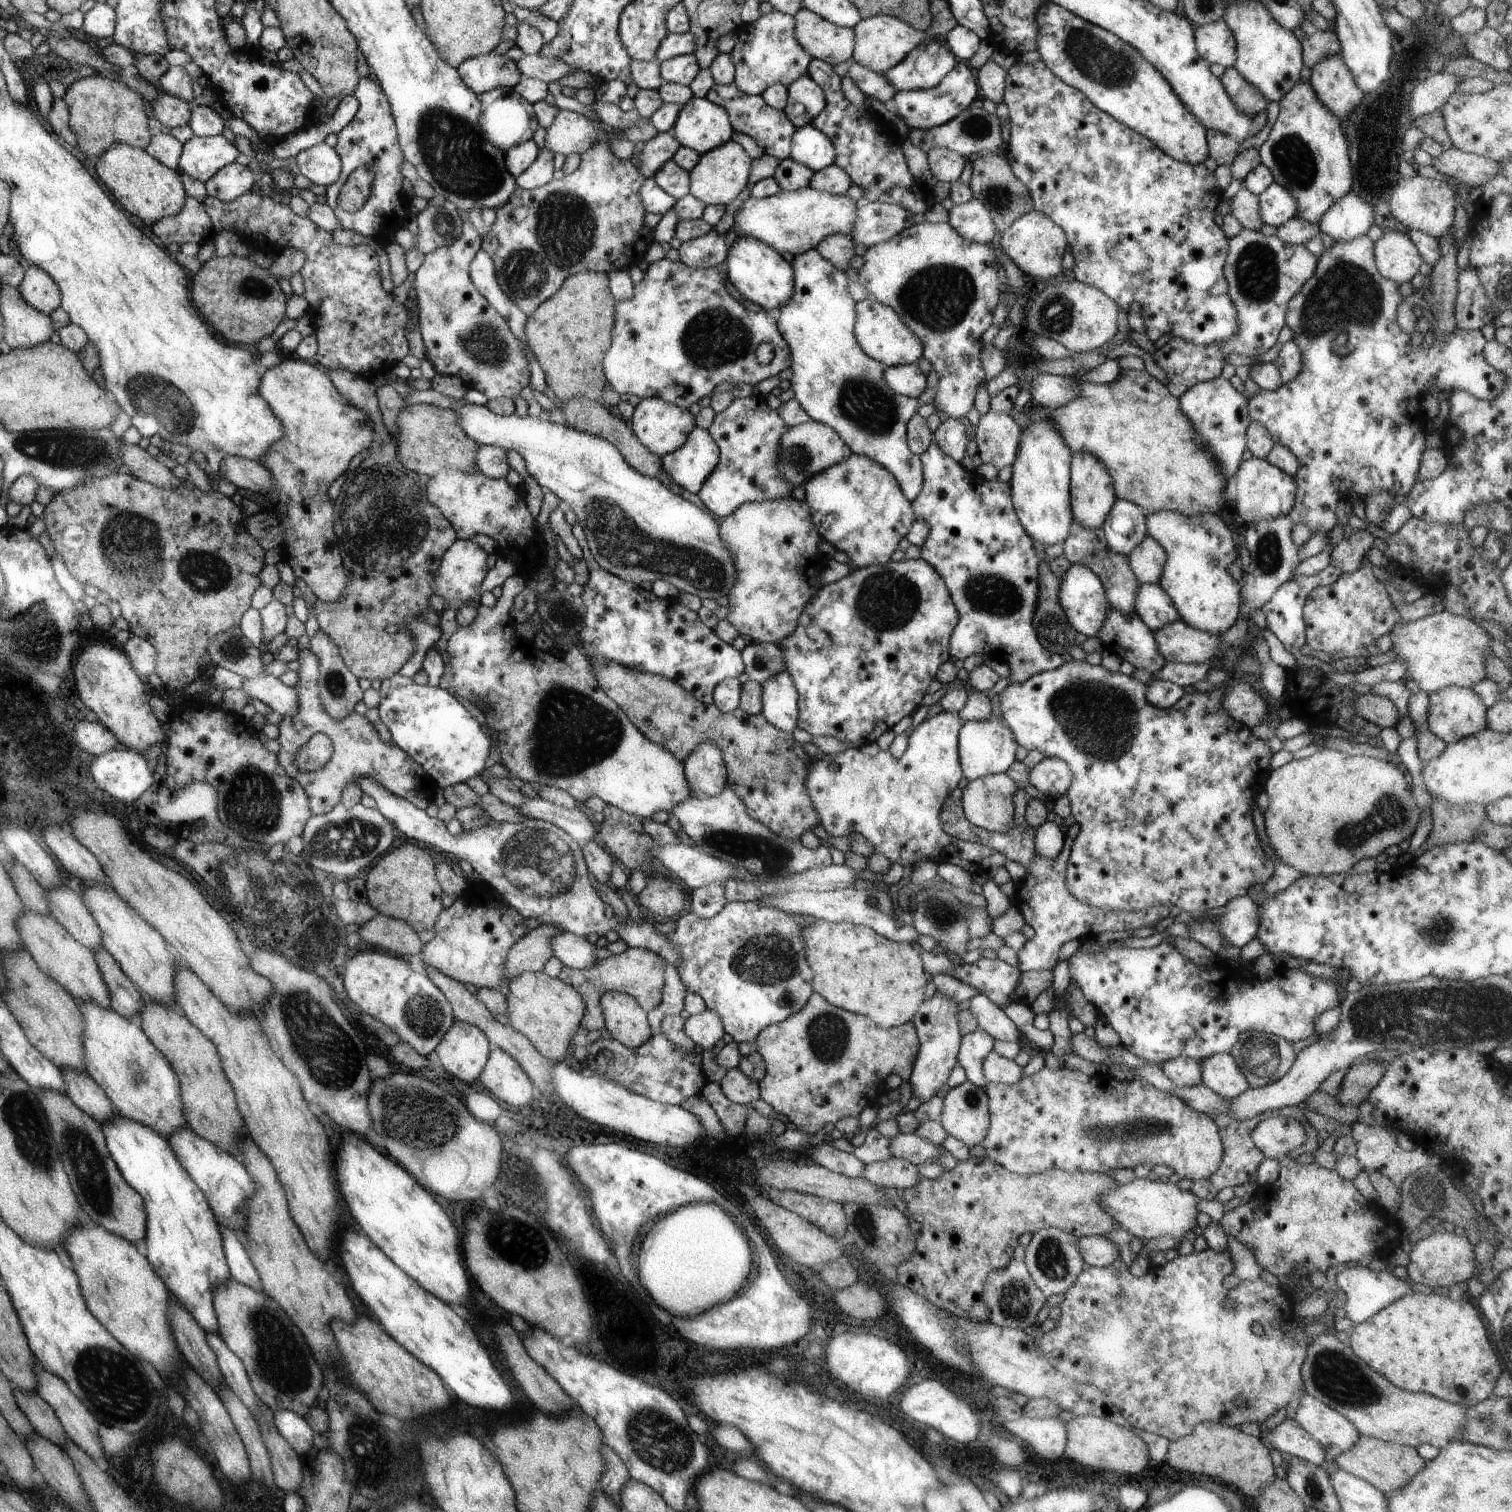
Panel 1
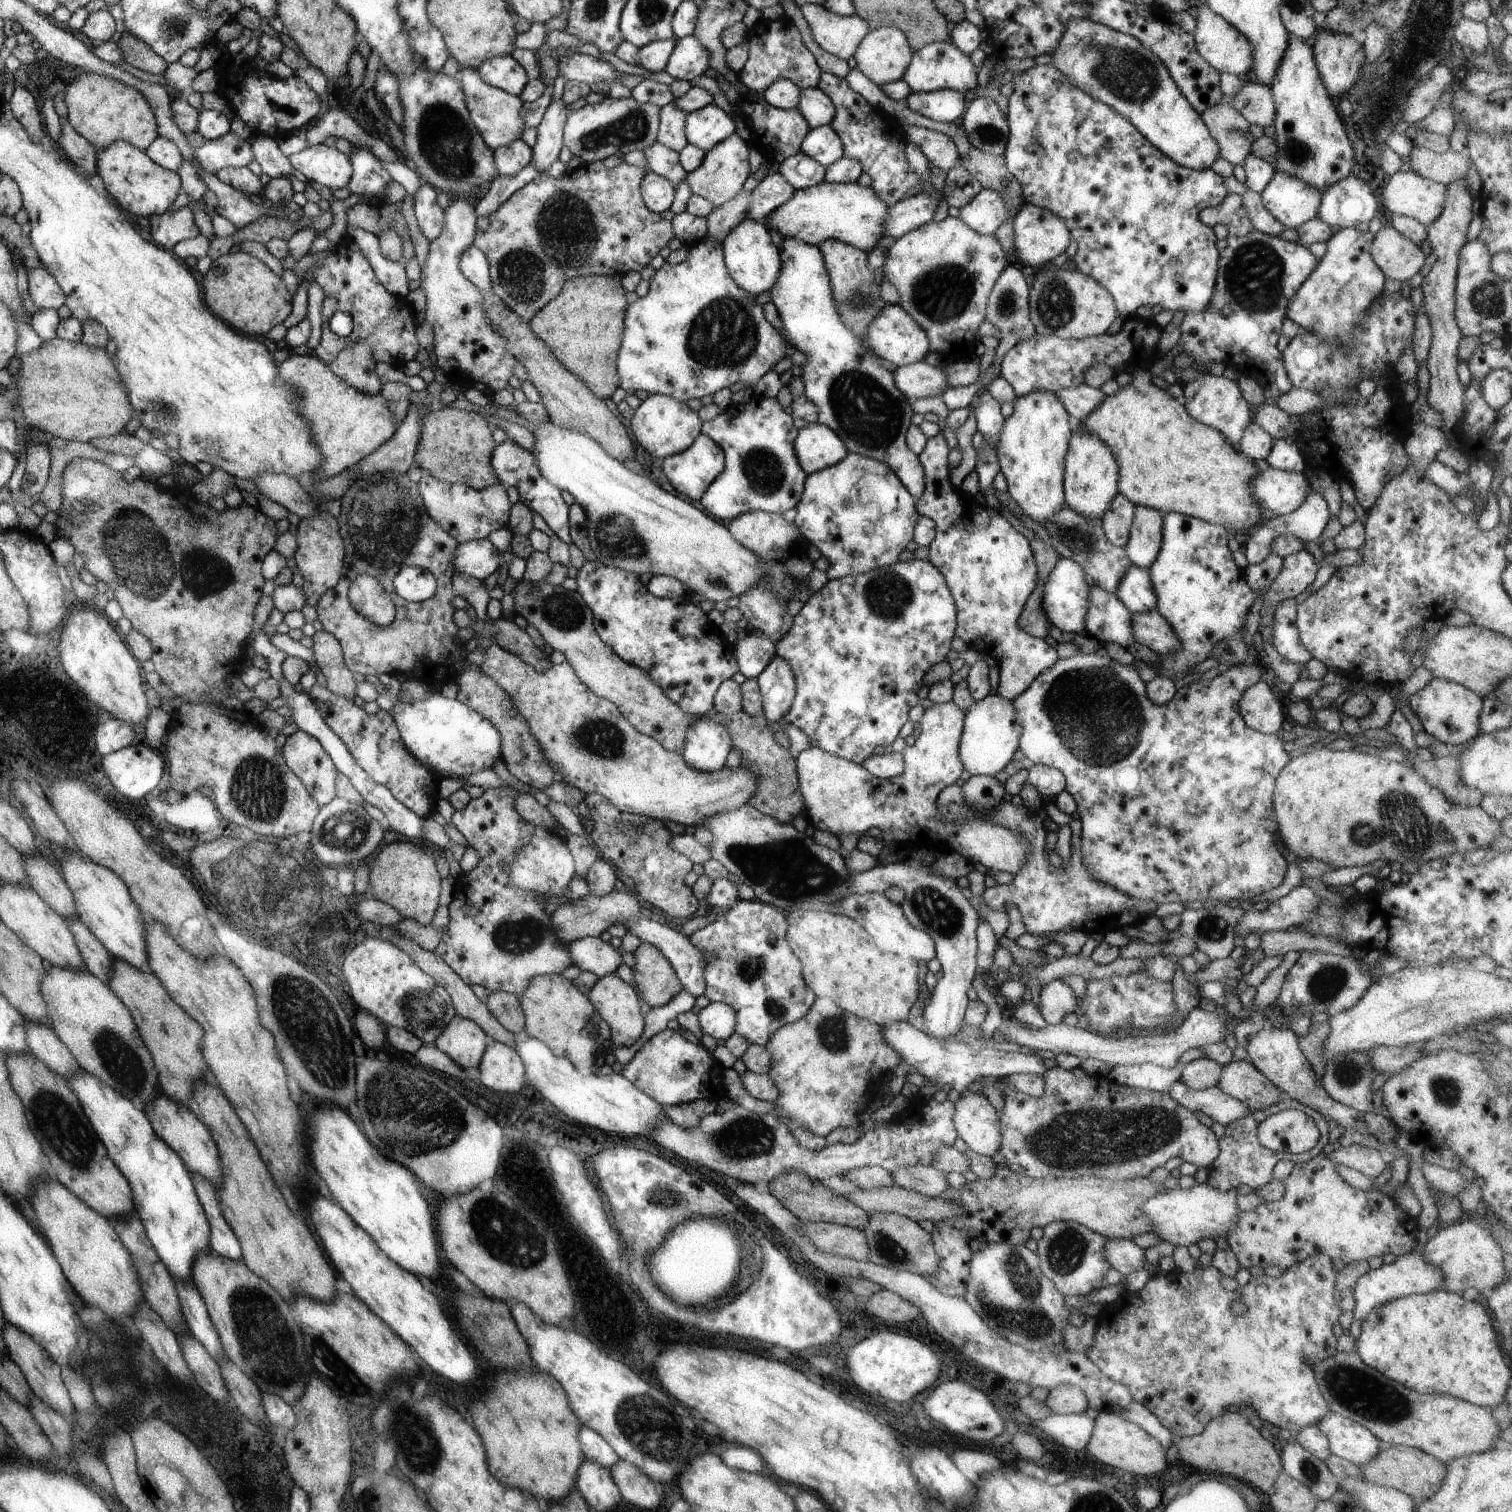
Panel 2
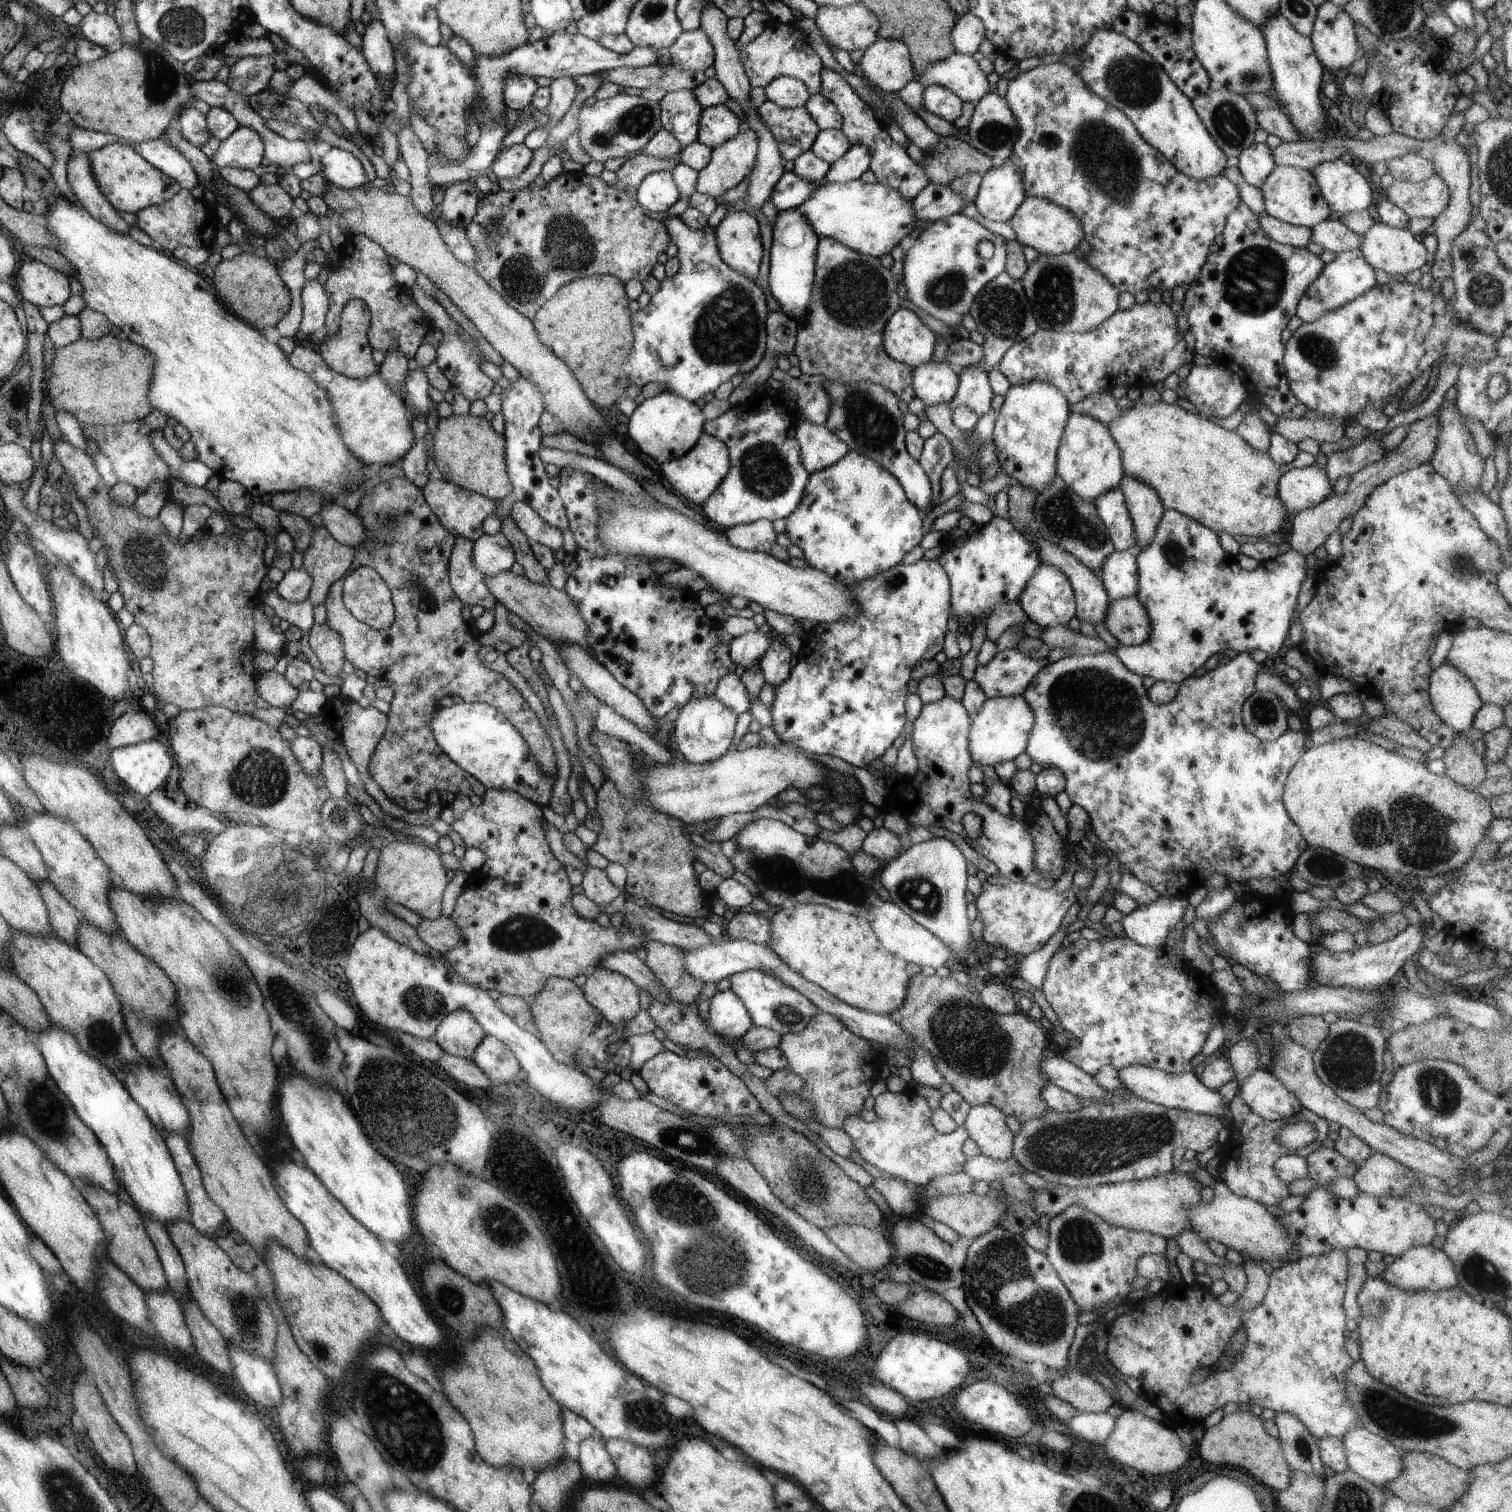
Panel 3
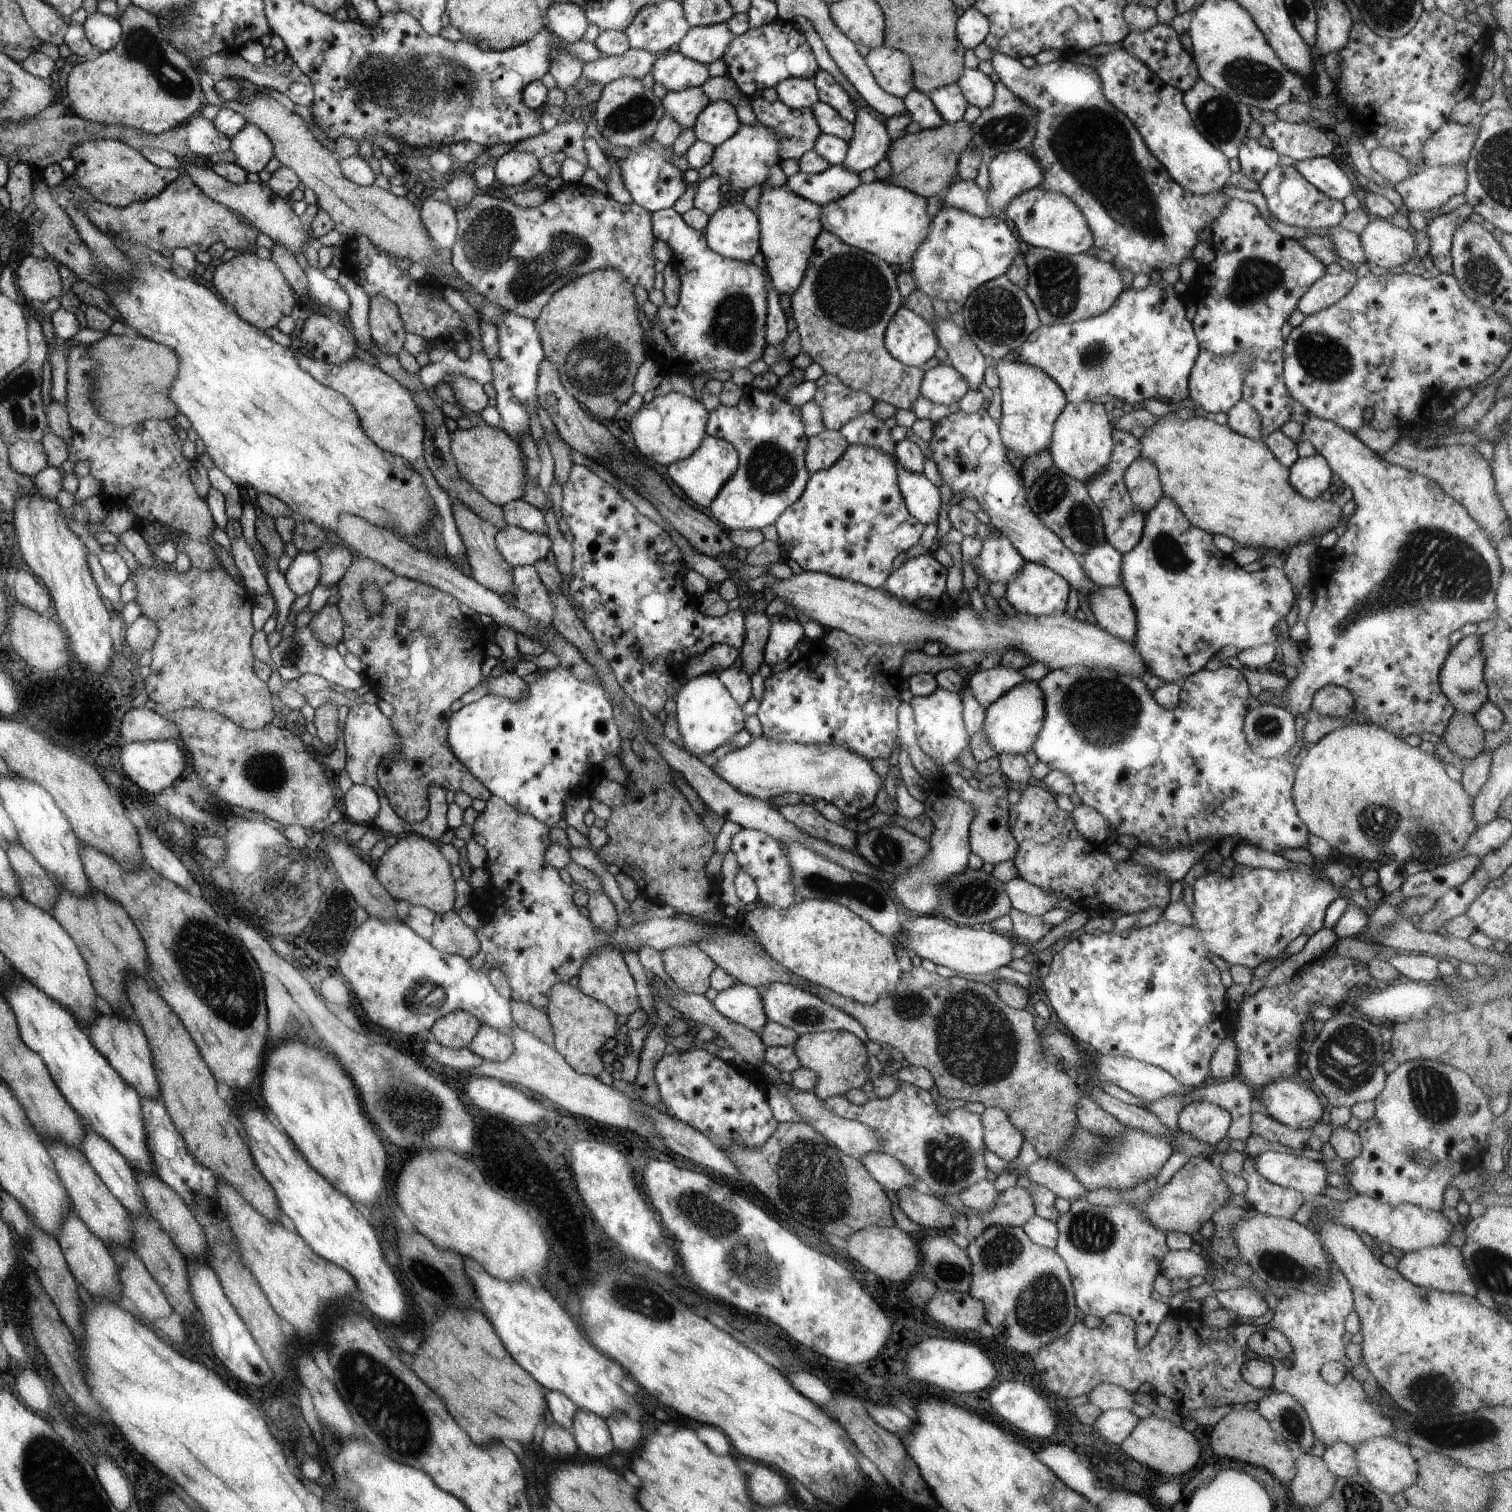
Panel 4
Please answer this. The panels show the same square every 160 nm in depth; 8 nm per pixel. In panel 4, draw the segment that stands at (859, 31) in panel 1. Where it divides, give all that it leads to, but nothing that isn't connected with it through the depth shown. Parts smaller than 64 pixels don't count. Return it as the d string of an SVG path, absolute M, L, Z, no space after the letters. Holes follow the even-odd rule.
M882 45L872 49L864 60L884 92L903 100L915 88L911 60L901 50Z

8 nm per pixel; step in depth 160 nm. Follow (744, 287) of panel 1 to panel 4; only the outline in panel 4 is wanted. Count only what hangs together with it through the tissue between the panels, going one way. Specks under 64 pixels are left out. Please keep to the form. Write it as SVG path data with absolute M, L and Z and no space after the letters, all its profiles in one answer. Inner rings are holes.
M744 203L726 204L711 214L704 234L713 251L724 258L750 262L759 251L757 214Z

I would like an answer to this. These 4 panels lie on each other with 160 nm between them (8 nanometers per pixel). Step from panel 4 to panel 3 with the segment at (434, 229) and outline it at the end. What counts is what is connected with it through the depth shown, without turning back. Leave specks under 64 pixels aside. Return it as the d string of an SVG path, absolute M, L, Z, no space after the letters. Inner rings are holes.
M436 208L432 220L436 224L438 232L451 254L454 255L459 262L466 263L468 266L474 268L476 248L468 241L466 230L448 224L448 222L440 216L439 208Z

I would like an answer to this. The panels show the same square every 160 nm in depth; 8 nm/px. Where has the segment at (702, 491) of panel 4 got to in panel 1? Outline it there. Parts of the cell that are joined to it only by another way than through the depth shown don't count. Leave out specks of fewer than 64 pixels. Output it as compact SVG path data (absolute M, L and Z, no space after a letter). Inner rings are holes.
M699 427L692 430L688 440L674 452L662 457L662 468L670 474L670 478L682 486L684 490L698 494L703 488L704 481L714 472L716 465L719 464L719 445L712 438L708 429Z

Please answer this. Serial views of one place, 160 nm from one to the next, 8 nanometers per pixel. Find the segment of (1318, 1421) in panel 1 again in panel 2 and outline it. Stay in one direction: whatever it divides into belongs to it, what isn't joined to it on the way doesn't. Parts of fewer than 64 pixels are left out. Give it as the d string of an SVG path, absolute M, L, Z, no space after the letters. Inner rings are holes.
M1329 1412L1317 1427L1329 1440L1331 1454L1350 1460L1358 1467L1372 1462L1385 1446L1367 1428L1334 1412Z

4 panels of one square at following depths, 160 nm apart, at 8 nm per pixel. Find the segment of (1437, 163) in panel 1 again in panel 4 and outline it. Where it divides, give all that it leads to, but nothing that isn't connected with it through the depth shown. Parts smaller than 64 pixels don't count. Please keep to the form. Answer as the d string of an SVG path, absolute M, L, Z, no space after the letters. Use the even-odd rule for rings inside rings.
M1376 147L1369 152L1369 160L1372 168L1380 173L1392 185L1412 176L1411 170L1414 166L1397 152L1384 147Z

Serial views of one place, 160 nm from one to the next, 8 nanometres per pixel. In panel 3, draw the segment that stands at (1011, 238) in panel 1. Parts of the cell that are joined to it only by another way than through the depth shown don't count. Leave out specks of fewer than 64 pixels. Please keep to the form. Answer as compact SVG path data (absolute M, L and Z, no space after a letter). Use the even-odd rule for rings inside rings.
M1026 196L1008 224L1014 230L1015 238L1019 242L1024 246L1035 248L1040 255L1059 255L1077 250L1084 236L1078 217L1047 198Z

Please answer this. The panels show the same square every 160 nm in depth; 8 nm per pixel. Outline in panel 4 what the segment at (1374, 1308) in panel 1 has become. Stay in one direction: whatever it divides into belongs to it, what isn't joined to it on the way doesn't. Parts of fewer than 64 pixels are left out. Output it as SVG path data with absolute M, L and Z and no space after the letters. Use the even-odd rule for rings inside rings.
M1449 1242L1435 1247L1424 1247L1416 1252L1404 1253L1396 1268L1407 1281L1421 1287L1465 1294L1471 1297L1474 1297L1479 1290L1477 1284L1472 1280L1467 1266L1464 1264L1461 1248Z

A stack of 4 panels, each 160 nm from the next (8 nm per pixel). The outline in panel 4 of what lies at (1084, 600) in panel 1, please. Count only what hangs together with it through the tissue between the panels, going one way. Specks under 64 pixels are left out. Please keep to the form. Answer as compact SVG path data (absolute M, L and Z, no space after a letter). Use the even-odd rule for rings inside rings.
M1025 562L1020 572L1006 585L1005 597L1018 613L1039 617L1066 611L1070 588L1069 582L1050 568Z

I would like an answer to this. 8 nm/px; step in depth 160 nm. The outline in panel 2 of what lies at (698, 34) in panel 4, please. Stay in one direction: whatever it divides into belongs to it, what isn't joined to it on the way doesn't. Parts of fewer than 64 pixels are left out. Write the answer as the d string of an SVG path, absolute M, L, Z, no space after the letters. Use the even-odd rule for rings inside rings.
M690 35L678 39L665 71L674 79L692 82L705 74L710 63L710 52L696 36Z

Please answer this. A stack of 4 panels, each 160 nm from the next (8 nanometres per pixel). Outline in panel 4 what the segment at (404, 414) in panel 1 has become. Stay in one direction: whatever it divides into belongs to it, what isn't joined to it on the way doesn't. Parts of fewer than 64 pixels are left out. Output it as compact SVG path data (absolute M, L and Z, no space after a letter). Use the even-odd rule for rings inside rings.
M479 425L469 430L457 428L449 435L451 436L451 453L455 458L457 471L486 500L503 507L512 500L522 499L522 494L525 494L527 457L513 436L508 436L508 432L504 429L490 425Z

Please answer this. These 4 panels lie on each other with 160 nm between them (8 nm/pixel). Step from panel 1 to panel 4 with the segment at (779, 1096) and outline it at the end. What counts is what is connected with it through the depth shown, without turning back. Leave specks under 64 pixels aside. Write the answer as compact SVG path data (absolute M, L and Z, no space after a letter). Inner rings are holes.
M824 1031L823 1033L804 1033L793 1046L802 1067L809 1068L818 1076L813 1092L822 1100L844 1095L851 1088L860 1088L869 1078L866 1072L868 1053L863 1040L848 1031Z

